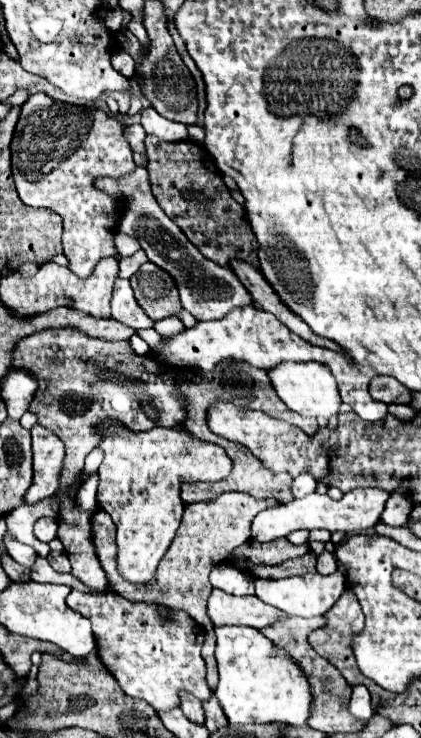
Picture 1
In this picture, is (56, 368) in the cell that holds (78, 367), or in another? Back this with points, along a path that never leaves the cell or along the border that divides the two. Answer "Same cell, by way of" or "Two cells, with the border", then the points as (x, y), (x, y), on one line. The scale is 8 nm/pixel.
Same cell, by way of (78, 370)

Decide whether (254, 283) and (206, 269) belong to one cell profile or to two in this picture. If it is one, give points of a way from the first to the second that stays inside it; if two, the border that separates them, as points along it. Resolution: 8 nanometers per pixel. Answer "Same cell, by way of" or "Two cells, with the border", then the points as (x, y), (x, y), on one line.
Two cells, with the border (228, 266), (250, 293), (254, 305)

